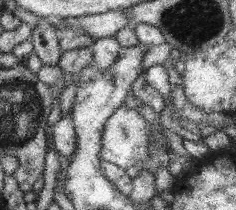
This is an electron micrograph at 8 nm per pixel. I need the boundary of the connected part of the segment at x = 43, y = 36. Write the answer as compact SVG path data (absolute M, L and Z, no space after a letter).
M41 17L37 27L32 29L29 40L34 46L33 54L37 54L42 64L55 66L58 64L62 50L58 41L57 28L50 24L49 18Z

